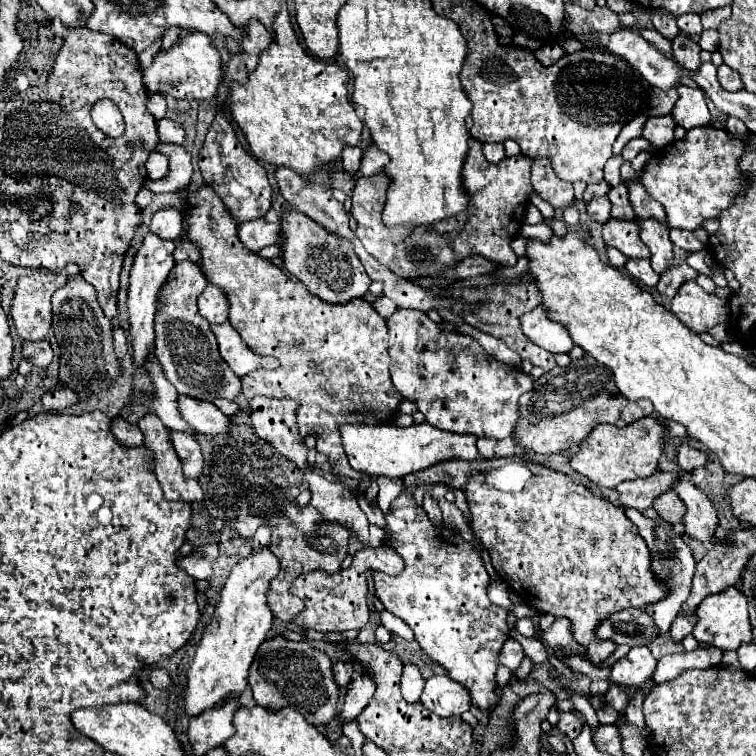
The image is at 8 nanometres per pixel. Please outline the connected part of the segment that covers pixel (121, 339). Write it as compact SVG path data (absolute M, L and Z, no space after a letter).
M115 326L113 328L113 348L115 348L115 354L117 358L121 360L125 354L127 354L127 336L125 336L125 330L121 326Z

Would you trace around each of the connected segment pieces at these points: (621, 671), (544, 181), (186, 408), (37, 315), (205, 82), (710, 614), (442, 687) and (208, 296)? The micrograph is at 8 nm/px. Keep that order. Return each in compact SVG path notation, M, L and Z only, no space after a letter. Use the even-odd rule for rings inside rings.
M633 646L625 654L625 658L617 660L611 666L607 680L591 682L591 692L593 694L605 694L613 684L617 684L617 686L639 686L649 676L653 676L655 666L657 666L657 660L649 652L649 648Z
M537 158L531 164L531 184L533 190L549 202L553 208L567 208L571 206L573 198L573 186L569 182L563 182L557 178L557 174L551 168L549 158Z
M185 394L177 396L179 400L179 412L181 418L195 430L201 434L221 434L227 432L231 426L231 420L213 404L213 402L205 402L205 400L197 400Z
M33 272L27 276L21 276L17 282L15 298L11 302L11 318L17 330L17 336L21 340L43 340L47 330L51 328L51 294L65 286L67 278L59 272Z
M191 32L177 38L169 50L159 50L153 54L153 62L143 70L143 86L149 96L163 94L177 100L209 100L217 94L217 84L221 78L221 56L211 44L209 36L203 32Z
M735 586L725 588L719 594L707 596L699 606L697 606L697 616L699 622L693 630L693 636L699 642L707 642L711 646L723 648L723 650L737 650L741 642L751 642L751 624L749 624L749 614L747 614L747 596L737 590Z
M431 676L425 682L421 702L437 716L461 716L471 708L469 690L449 676Z
M207 286L199 296L199 314L207 318L209 324L221 324L227 320L227 298L223 298L223 290L217 286Z

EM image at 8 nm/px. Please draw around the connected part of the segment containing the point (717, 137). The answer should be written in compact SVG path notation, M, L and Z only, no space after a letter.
M699 126L689 130L683 140L655 150L643 168L641 184L649 196L661 202L671 228L697 230L703 220L719 218L735 202L735 196L749 186L737 166L741 154L741 140L733 140L725 130L713 126Z

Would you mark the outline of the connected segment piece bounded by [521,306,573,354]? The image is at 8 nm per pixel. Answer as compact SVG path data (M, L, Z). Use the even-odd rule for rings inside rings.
M537 306L521 316L521 330L533 344L541 346L547 352L561 354L573 348L567 330L563 330L559 322L551 322L547 314L543 314L543 306Z

